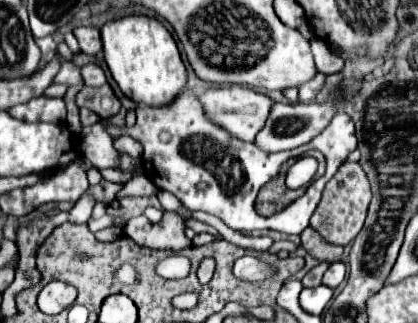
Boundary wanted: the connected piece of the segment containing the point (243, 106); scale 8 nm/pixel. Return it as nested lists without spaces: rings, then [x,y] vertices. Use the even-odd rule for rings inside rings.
[[[229,86],[229,88],[209,88],[205,94],[199,96],[207,116],[225,128],[235,138],[241,138],[243,142],[253,142],[261,126],[265,126],[265,118],[269,118],[269,110],[273,108],[273,100],[261,92],[255,92],[245,86]]]

